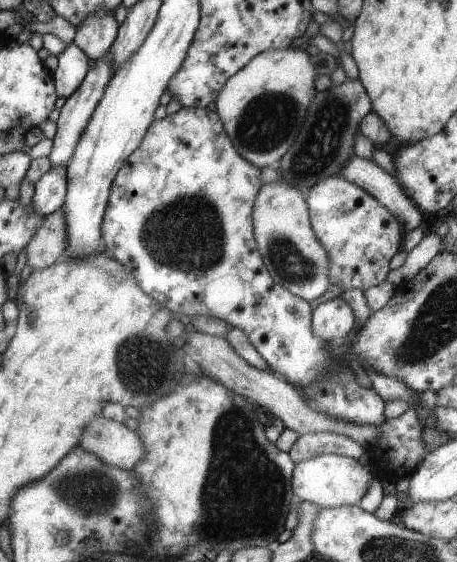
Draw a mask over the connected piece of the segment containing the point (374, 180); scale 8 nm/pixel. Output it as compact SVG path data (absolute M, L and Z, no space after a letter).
M351 155L337 176L358 185L385 209L389 209L404 231L420 224L420 209L404 193L395 177L383 171L381 164Z

